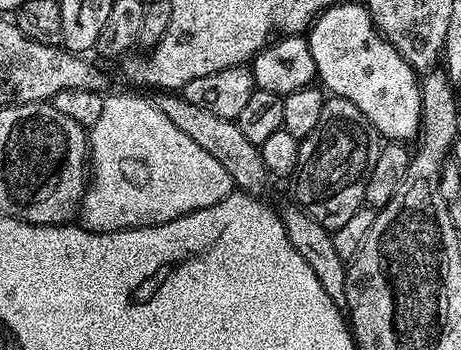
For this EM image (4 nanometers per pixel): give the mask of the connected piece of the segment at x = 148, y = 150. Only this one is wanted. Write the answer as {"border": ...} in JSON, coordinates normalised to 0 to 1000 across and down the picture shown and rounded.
{"border":[[[260,263],[254,274],[228,271],[221,326],[213,334],[213,349],[204,349],[204,360],[191,377],[195,511],[182,540],[182,566],[174,574],[169,629],[195,663],[254,663],[267,651],[315,651],[351,634],[369,634],[377,623],[395,623],[421,600],[464,589],[464,577],[482,577],[482,566],[490,566],[508,543],[499,497],[490,497],[482,463],[473,463],[473,451],[464,451],[464,440],[447,440],[447,429],[438,429],[438,417],[430,417],[430,406],[421,406],[421,394],[412,394],[412,383],[395,383],[395,371],[386,371],[386,360],[377,360],[377,349],[369,349],[369,337],[360,337],[360,326],[351,326],[345,294],[330,289],[328,297],[312,277],[319,271],[295,271],[304,274],[284,274],[278,263]]]}

